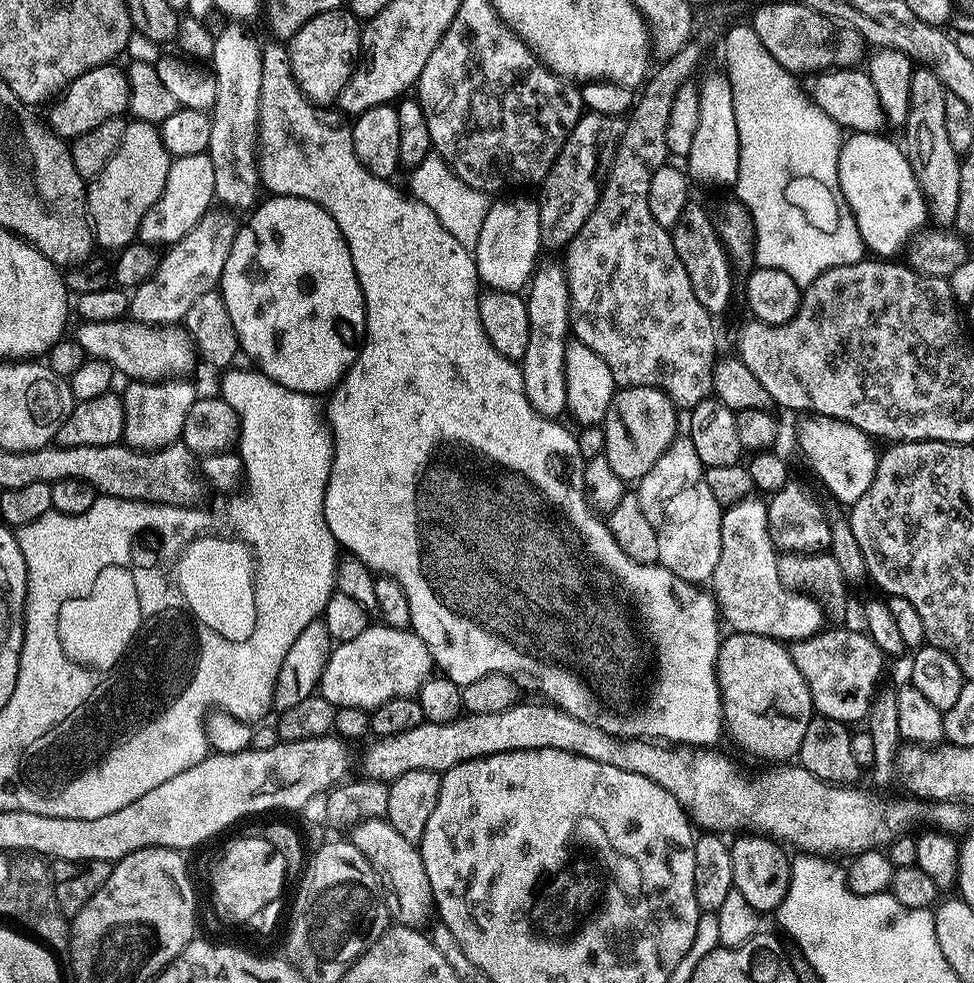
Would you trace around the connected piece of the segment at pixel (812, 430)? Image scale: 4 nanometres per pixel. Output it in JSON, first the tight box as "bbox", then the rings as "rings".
{"bbox":[800,414,878,506],"rings":[[[808,414],[803,417],[800,424],[800,448],[804,451],[804,456],[808,459],[808,464],[812,467],[817,478],[824,483],[824,488],[840,504],[851,506],[870,490],[870,482],[874,482],[876,474],[876,461],[878,459],[878,448],[875,448],[873,437],[868,436],[858,426],[850,426],[841,420],[835,420],[829,416],[818,416]]]}

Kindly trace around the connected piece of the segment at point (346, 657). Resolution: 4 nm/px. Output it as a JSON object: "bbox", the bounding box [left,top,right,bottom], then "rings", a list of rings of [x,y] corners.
{"bbox":[318,626,433,710],"rings":[[[368,626],[358,638],[336,644],[328,655],[318,687],[319,695],[335,708],[371,710],[382,702],[417,693],[433,671],[428,647],[415,632],[403,628]]]}

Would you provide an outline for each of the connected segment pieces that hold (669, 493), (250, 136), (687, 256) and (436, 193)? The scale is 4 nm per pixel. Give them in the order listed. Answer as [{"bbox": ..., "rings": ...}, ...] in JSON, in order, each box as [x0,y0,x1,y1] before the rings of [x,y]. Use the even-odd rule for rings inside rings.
[{"bbox":[638,438,722,586],"rings":[[[677,438],[638,481],[642,510],[658,538],[660,567],[697,586],[711,581],[714,566],[718,566],[718,554],[722,554],[722,505],[710,494],[704,470],[692,441]]]},{"bbox":[208,22,264,209],"rings":[[[228,22],[221,32],[214,36],[214,50],[210,61],[210,71],[216,82],[214,102],[210,109],[212,125],[210,126],[210,146],[208,157],[214,166],[214,196],[228,208],[251,209],[257,203],[256,195],[262,192],[260,182],[260,162],[258,159],[258,145],[262,140],[260,130],[260,91],[264,89],[262,78],[264,59],[259,47],[255,48],[251,40],[239,29],[237,23]]]},{"bbox":[671,202,732,314],"rings":[[[689,202],[682,218],[678,220],[675,228],[671,229],[671,234],[674,250],[678,258],[682,258],[682,266],[686,266],[686,274],[690,274],[690,286],[694,286],[694,294],[698,302],[702,302],[704,309],[713,314],[726,311],[732,304],[732,268],[728,265],[728,262],[730,263],[729,252],[717,232],[717,221],[713,217],[708,217],[707,210],[699,208],[696,202]]]},{"bbox":[408,154,490,249],"rings":[[[435,154],[422,158],[411,172],[412,177],[408,180],[409,186],[412,187],[411,195],[420,203],[430,206],[430,210],[434,210],[434,218],[438,218],[438,222],[442,222],[442,226],[446,226],[448,233],[458,242],[462,242],[464,248],[475,249],[483,219],[486,218],[490,205],[489,197],[466,186],[448,169],[448,163]]]}]

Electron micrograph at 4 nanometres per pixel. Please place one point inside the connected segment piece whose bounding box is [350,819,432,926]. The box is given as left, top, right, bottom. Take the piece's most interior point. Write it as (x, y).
(397, 864)

